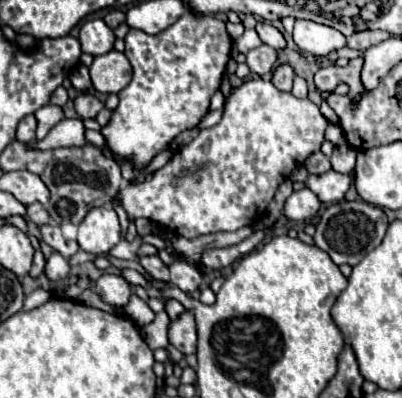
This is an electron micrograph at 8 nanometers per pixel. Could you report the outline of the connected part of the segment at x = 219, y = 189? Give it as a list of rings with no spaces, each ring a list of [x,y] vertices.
[[[245,81],[227,99],[223,119],[217,125],[201,129],[199,135],[189,145],[181,147],[163,169],[155,171],[143,183],[123,187],[117,193],[117,199],[123,203],[129,219],[145,217],[167,229],[175,229],[187,239],[215,231],[237,231],[247,225],[253,225],[253,231],[263,230],[264,223],[257,221],[265,217],[267,205],[277,187],[291,175],[295,167],[303,165],[309,155],[321,149],[327,125],[329,121],[325,121],[319,105],[315,105],[309,97],[299,99],[291,93],[283,93],[271,81]]]

